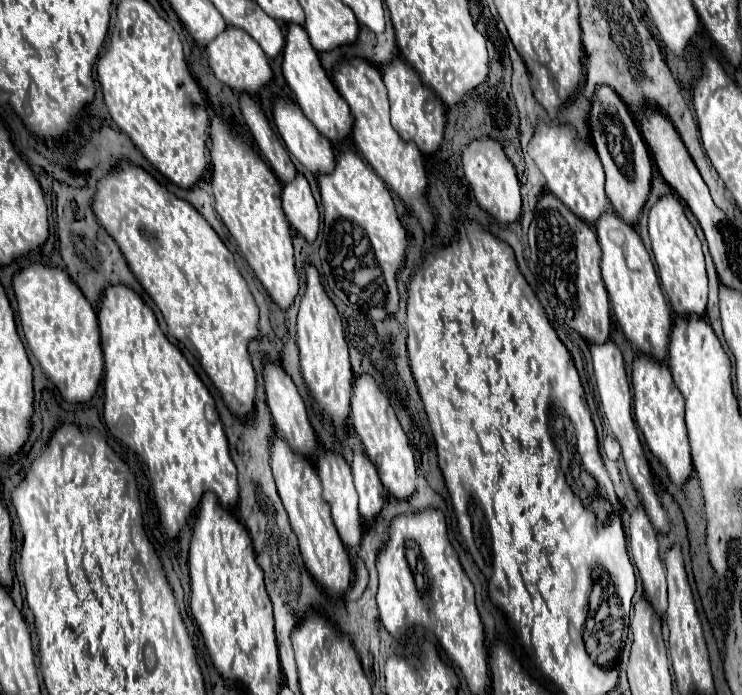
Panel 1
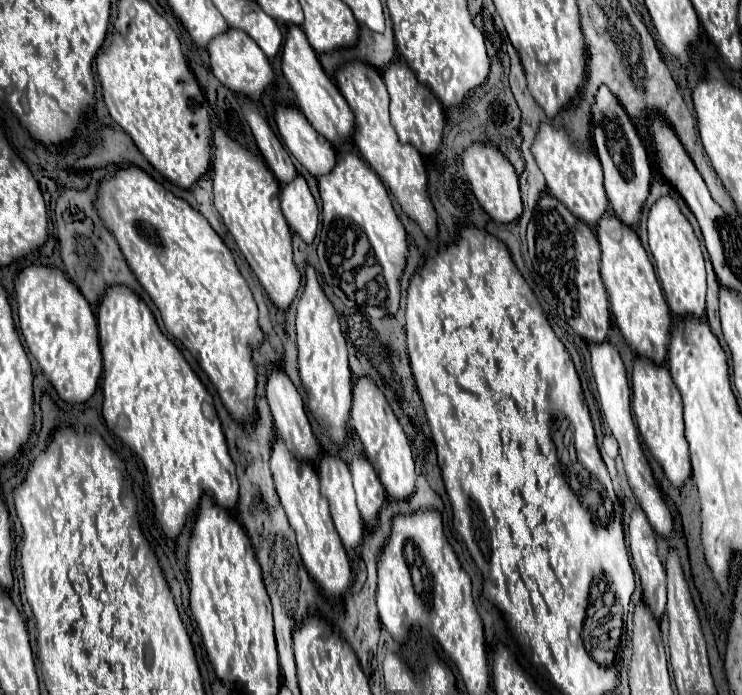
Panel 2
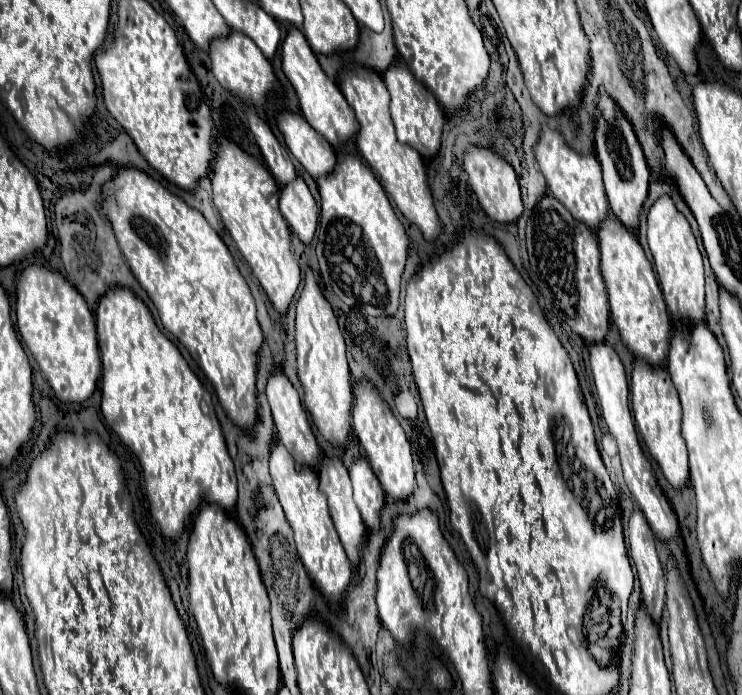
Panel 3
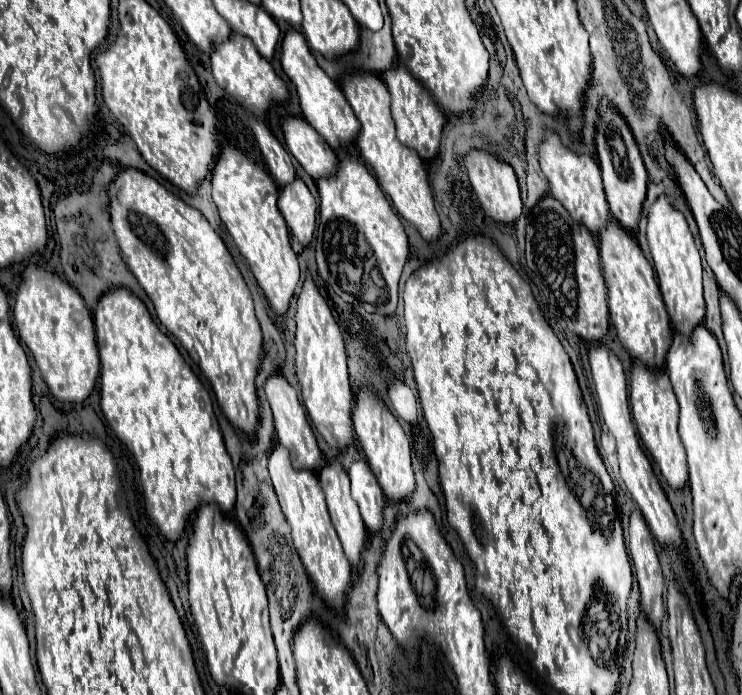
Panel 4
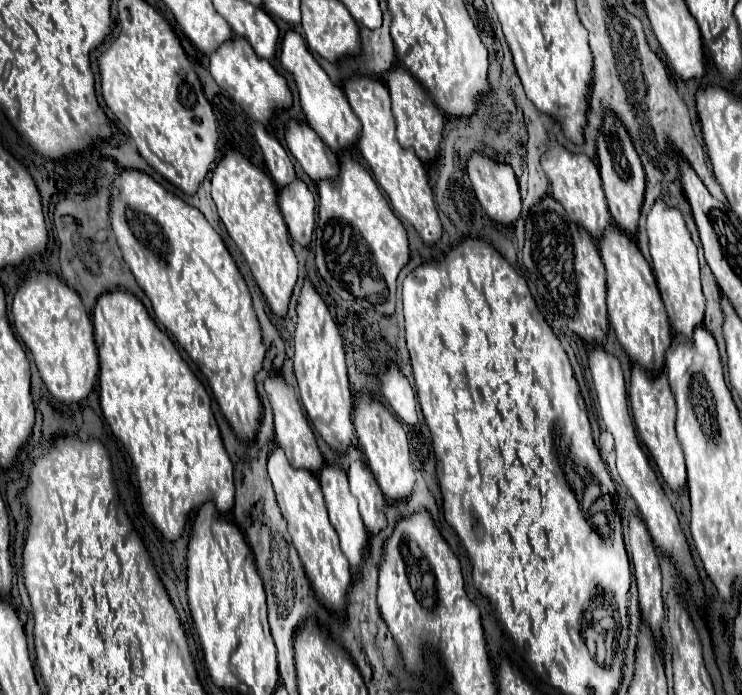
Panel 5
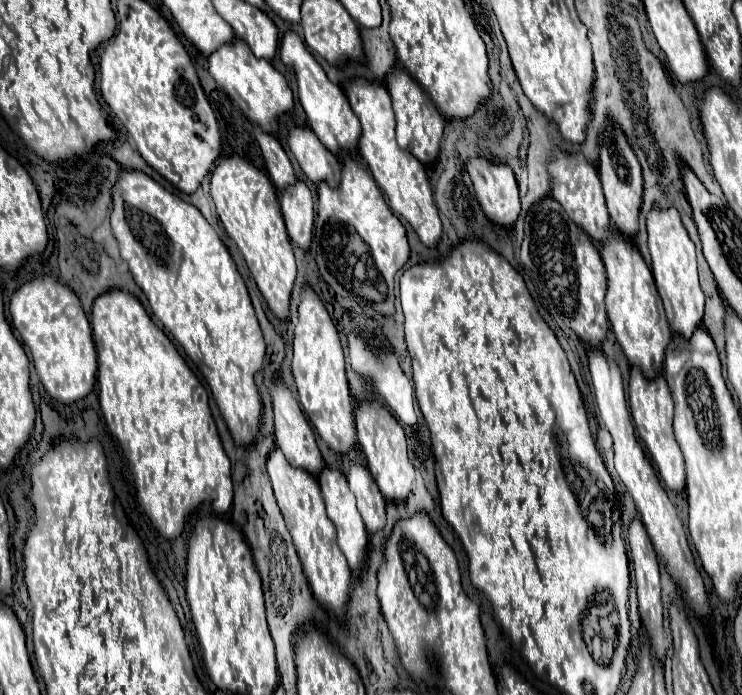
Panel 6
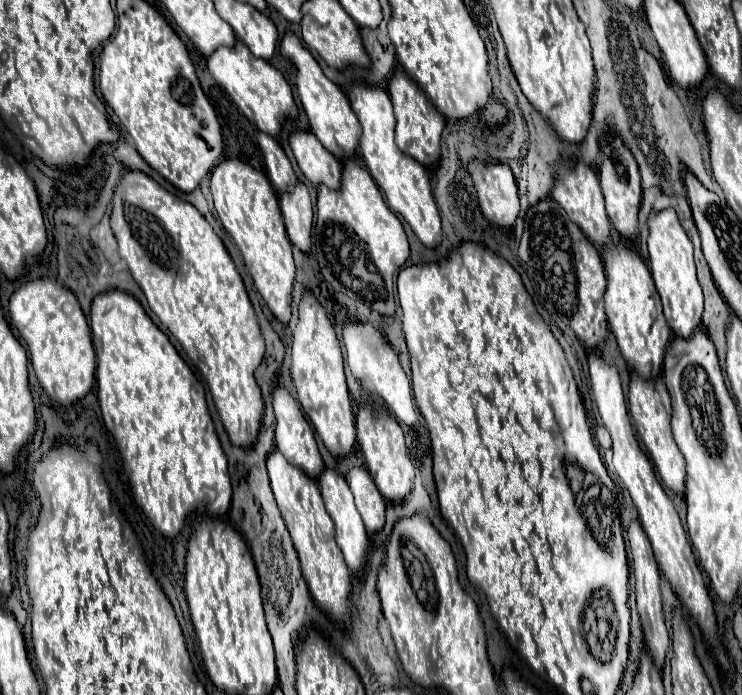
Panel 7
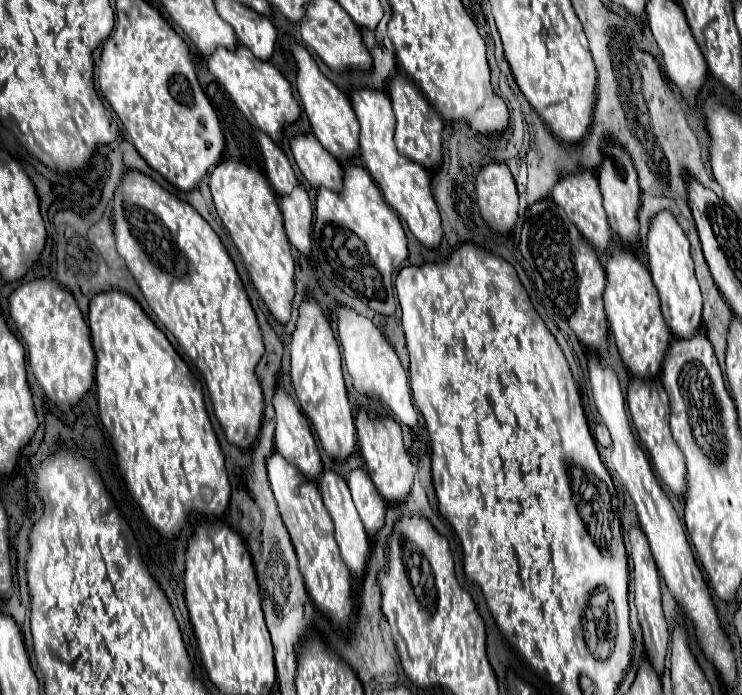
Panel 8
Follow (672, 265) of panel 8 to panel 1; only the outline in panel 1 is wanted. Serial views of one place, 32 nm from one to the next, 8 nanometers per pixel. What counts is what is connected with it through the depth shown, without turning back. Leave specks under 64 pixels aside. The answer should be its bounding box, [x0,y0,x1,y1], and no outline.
[648,194,708,314]

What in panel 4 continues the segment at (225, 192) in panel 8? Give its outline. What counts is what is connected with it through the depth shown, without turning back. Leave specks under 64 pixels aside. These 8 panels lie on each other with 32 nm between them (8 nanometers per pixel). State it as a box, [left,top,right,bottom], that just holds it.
[212,144,300,314]

